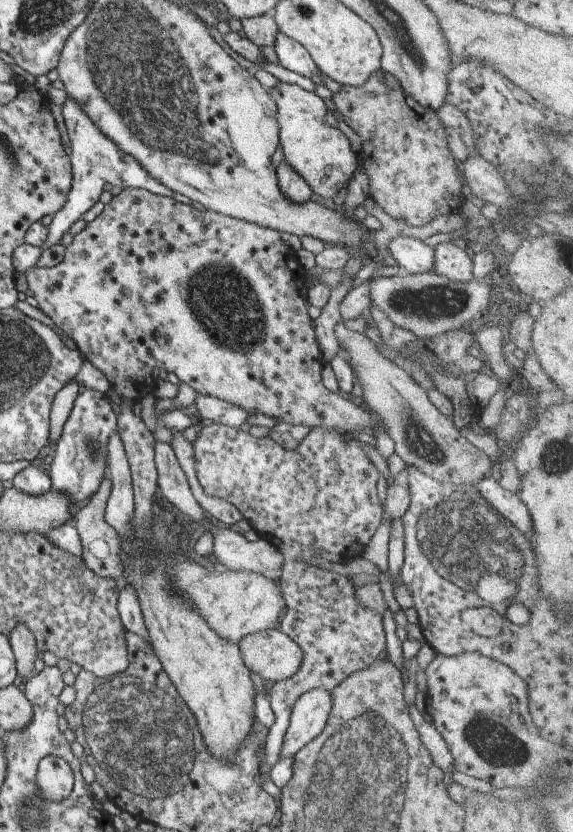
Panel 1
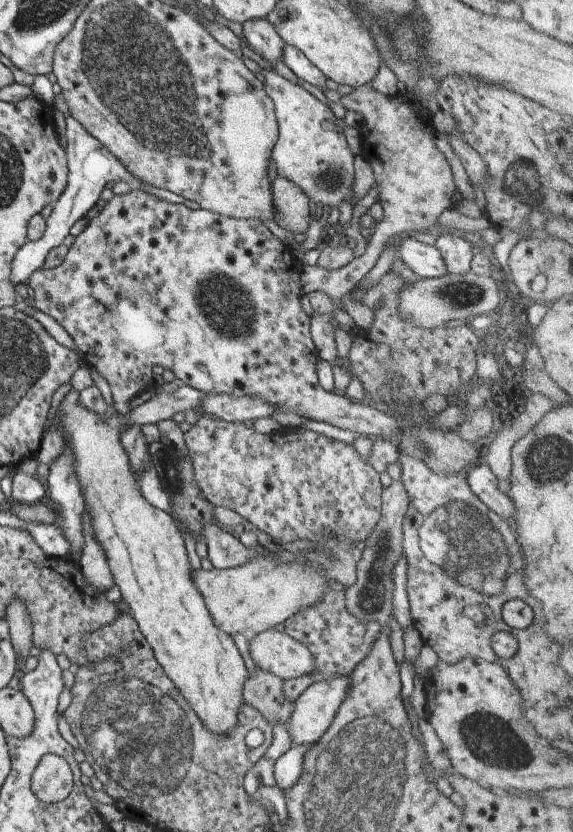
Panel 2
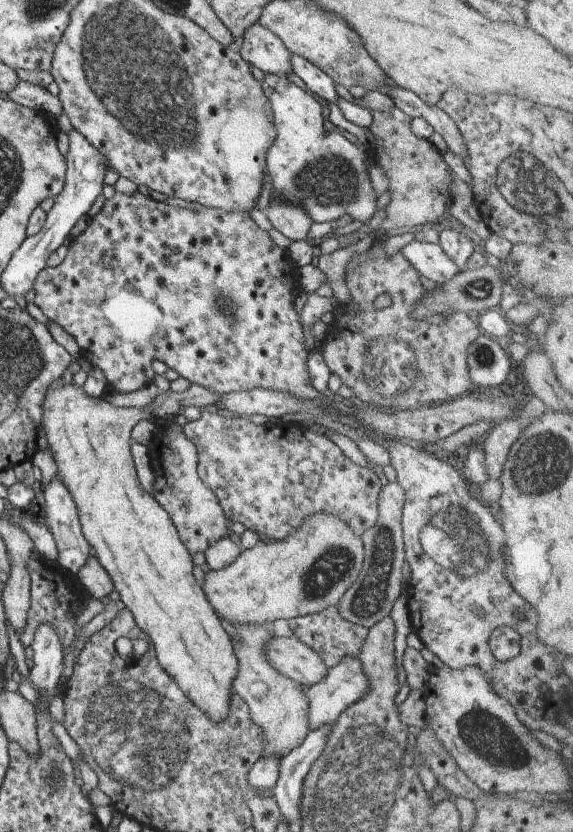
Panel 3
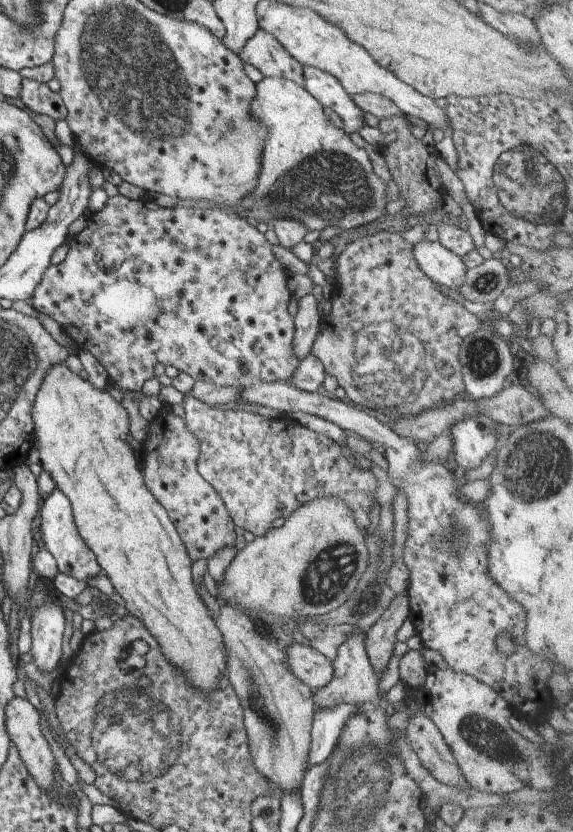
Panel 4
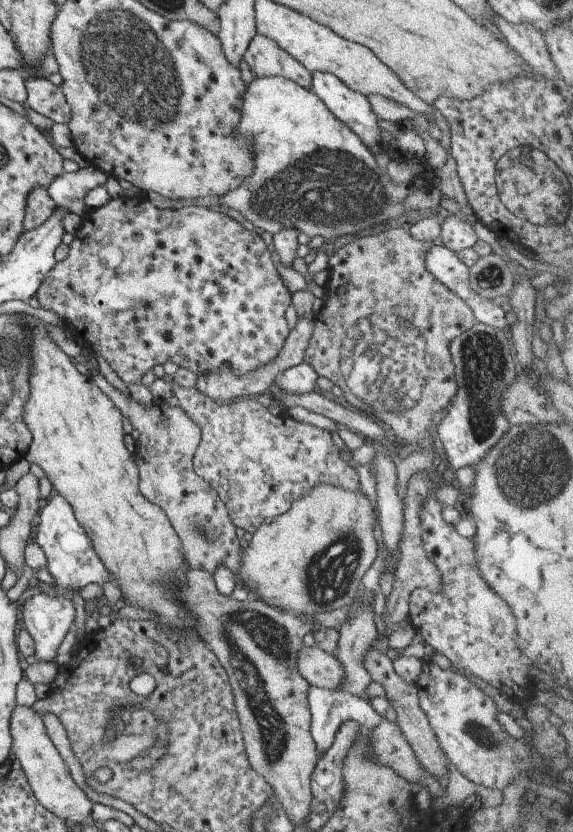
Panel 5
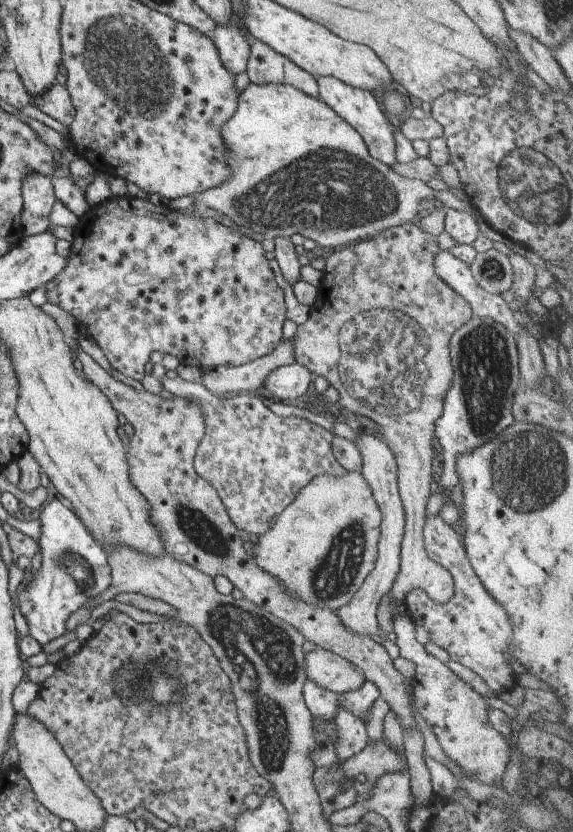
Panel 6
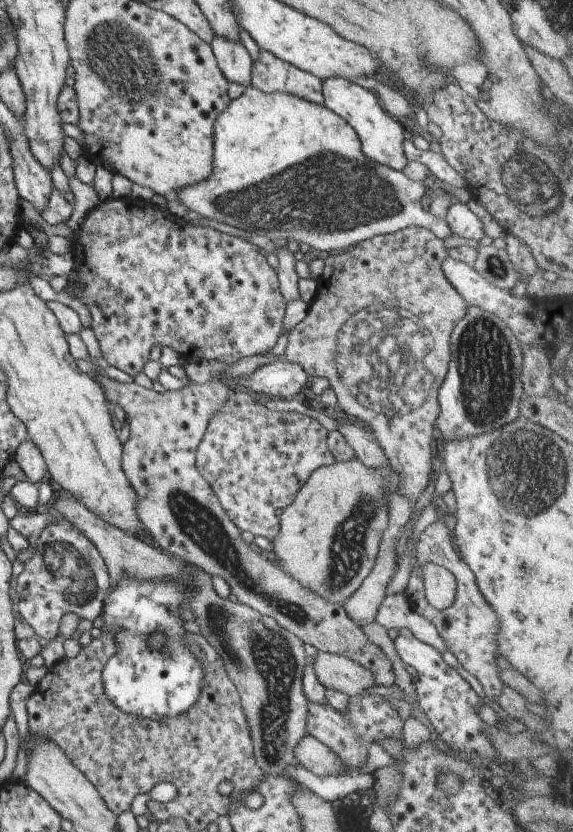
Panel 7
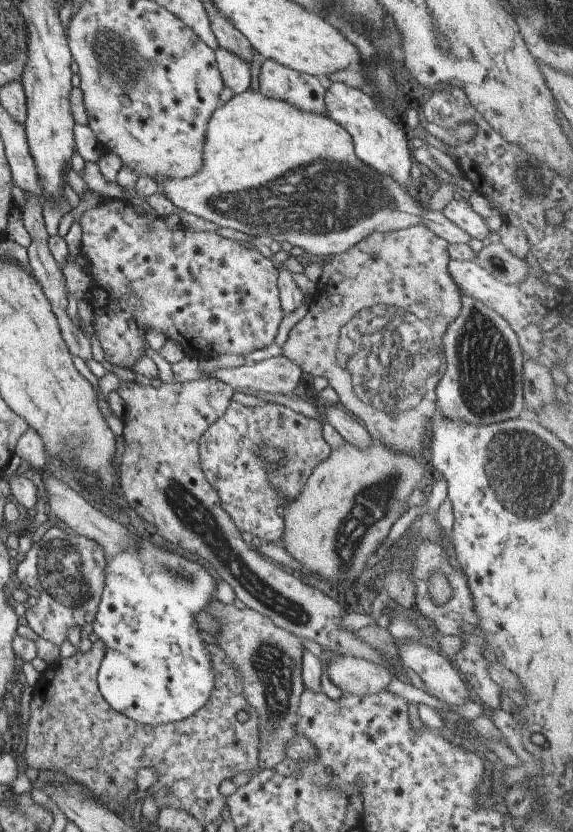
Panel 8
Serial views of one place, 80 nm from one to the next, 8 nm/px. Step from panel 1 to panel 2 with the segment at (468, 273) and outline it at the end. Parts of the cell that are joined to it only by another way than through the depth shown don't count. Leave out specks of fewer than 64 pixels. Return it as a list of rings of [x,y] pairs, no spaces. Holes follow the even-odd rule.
[[[436,235],[434,247],[439,251],[449,275],[462,275],[470,270],[474,248],[454,235]]]

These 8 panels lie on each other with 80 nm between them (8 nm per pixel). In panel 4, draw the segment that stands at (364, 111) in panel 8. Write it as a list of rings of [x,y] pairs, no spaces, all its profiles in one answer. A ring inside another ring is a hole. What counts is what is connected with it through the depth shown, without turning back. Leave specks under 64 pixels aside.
[[[301,65],[303,88],[319,102],[321,106],[331,108],[342,122],[342,131],[347,135],[357,132],[365,125],[360,108],[350,100],[336,78],[315,67]]]

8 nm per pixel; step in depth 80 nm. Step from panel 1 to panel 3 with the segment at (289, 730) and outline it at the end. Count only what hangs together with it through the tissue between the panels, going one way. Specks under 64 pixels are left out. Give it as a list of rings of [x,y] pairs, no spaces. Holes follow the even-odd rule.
[[[345,655],[335,666],[327,669],[325,676],[319,682],[315,681],[305,688],[305,700],[308,702],[307,733],[334,723],[345,708],[355,703],[358,698],[364,697],[367,691],[368,682],[360,661],[358,658]]]

